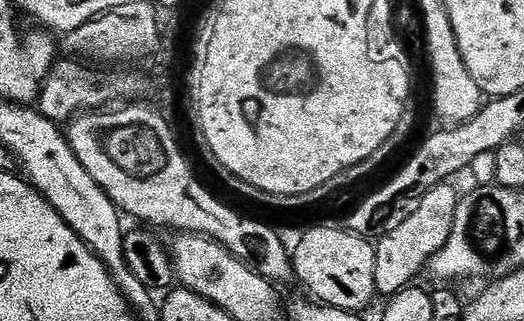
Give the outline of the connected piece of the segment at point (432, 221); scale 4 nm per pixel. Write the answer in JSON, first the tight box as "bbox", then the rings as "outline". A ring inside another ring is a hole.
{"bbox":[375,183,459,299],"outline":[[[446,183],[427,191],[416,209],[401,218],[399,227],[376,242],[375,287],[382,298],[388,299],[401,289],[410,288],[416,282],[413,280],[426,272],[429,260],[447,243],[459,200],[459,193],[451,186]]]}

